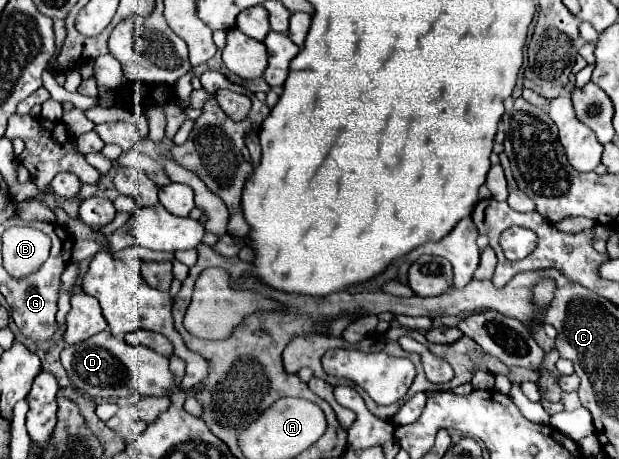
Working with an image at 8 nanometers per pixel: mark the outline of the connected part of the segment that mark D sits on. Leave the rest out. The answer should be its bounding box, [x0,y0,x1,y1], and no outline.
[60,329,178,399]

